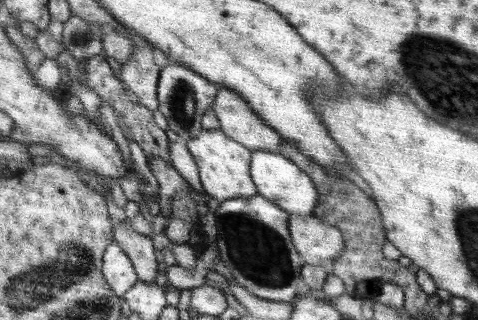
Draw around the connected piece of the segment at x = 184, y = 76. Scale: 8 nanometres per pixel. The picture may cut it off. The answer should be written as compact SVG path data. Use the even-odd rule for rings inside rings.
M171 63L159 74L157 86L158 110L165 115L168 129L175 131L179 139L187 142L195 139L202 132L201 119L207 109L212 107L219 86L191 71L188 67Z

